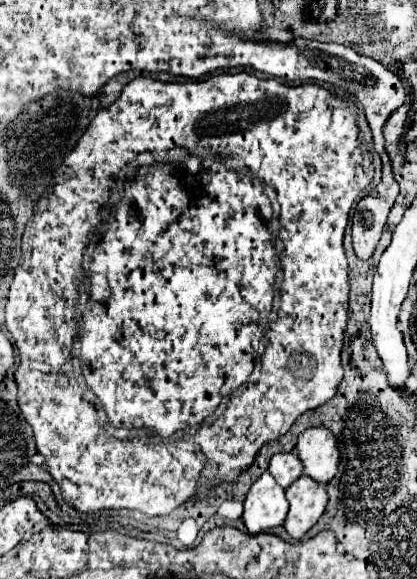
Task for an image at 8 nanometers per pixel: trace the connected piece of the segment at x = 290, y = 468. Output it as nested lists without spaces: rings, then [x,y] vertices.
[[[276,453],[270,459],[268,473],[280,487],[290,487],[302,475],[302,463],[294,453]]]

